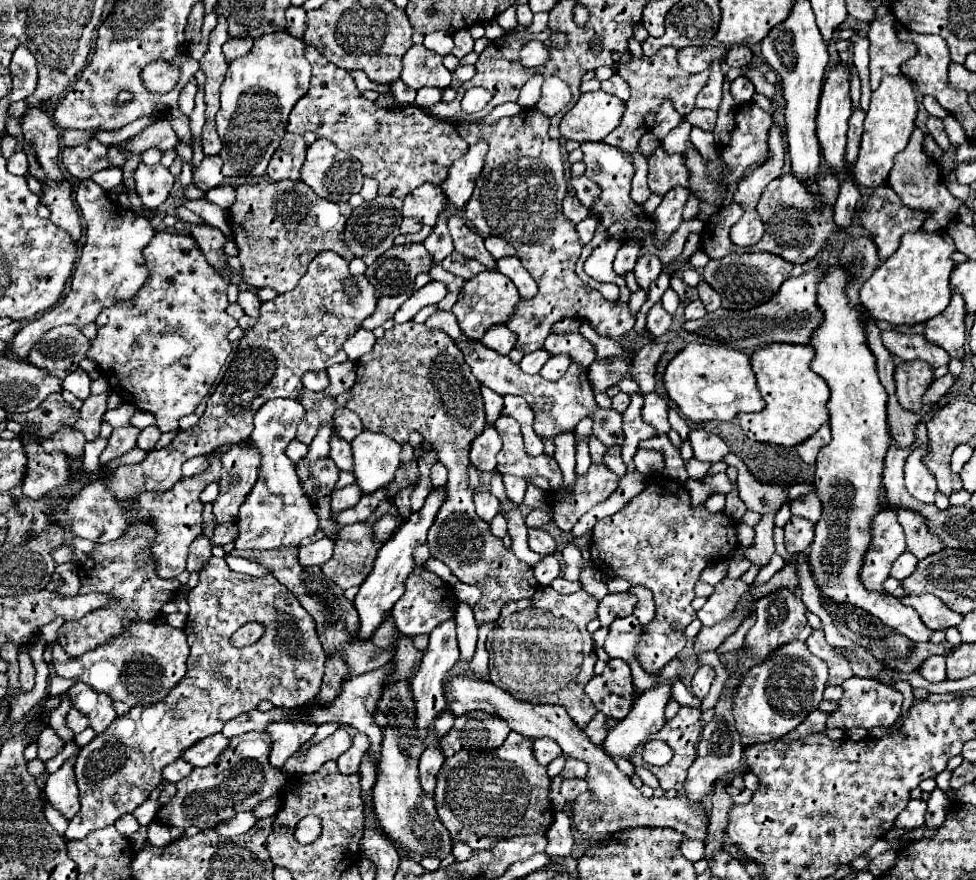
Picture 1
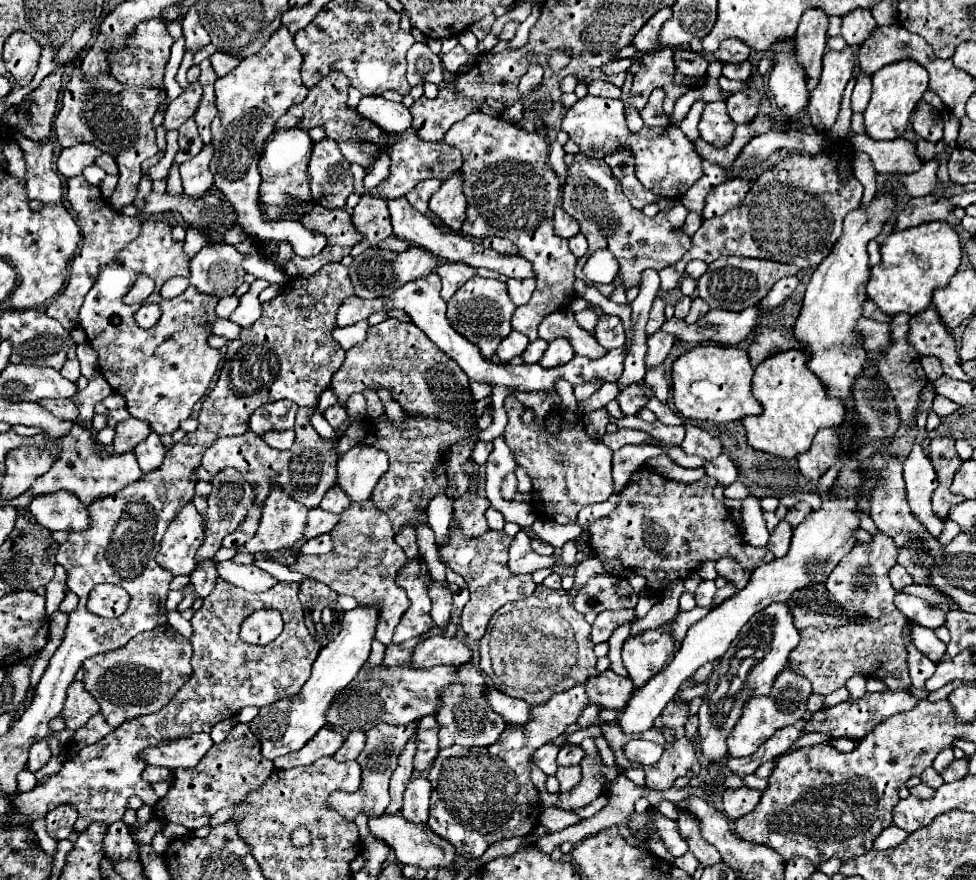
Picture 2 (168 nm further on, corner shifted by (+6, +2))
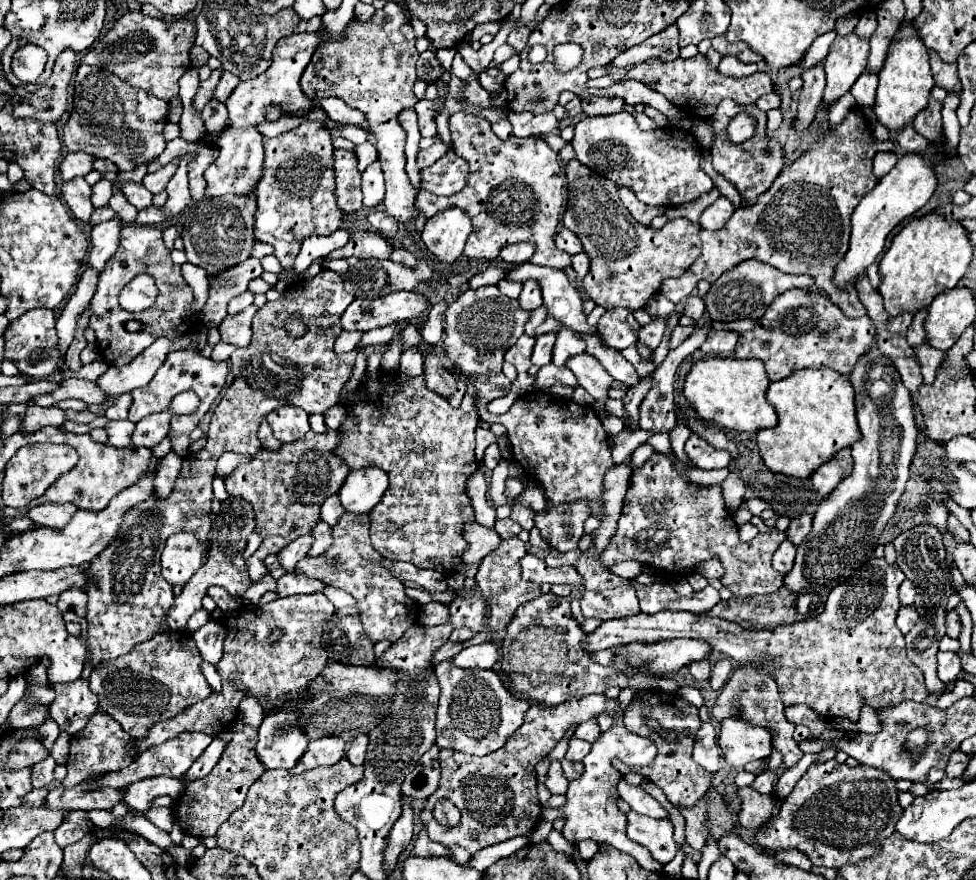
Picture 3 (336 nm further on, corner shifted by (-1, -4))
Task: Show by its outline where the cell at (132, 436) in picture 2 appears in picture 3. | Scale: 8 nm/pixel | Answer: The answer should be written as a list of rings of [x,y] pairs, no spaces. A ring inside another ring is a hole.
[[[167,409],[163,413],[153,413],[153,415],[141,419],[135,425],[135,431],[133,431],[133,437],[131,437],[131,447],[133,449],[139,449],[139,447],[151,449],[151,447],[155,447],[155,443],[161,443],[169,433],[171,417],[173,415]]]

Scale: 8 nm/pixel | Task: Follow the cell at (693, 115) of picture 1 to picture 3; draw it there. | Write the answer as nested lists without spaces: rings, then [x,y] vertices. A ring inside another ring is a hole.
[[[723,99],[719,103],[715,115],[709,119],[709,125],[713,127],[713,147],[711,147],[713,167],[725,179],[729,179],[731,183],[735,183],[735,187],[741,191],[741,195],[743,195],[743,199],[747,199],[747,203],[755,203],[757,195],[761,195],[763,191],[767,191],[767,187],[771,187],[773,179],[781,173],[781,167],[783,167],[781,145],[775,139],[767,139],[767,135],[765,135],[765,123],[767,123],[765,113],[759,111],[755,105],[737,105],[731,99]],[[739,111],[745,111],[751,117],[757,119],[755,135],[747,143],[727,143],[727,127],[729,127],[731,119]]]

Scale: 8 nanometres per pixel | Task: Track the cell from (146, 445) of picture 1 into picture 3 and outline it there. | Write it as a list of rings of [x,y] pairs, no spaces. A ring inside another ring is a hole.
[[[173,451],[159,459],[159,467],[155,467],[155,493],[159,497],[167,497],[175,485],[175,479],[181,469],[181,457]]]

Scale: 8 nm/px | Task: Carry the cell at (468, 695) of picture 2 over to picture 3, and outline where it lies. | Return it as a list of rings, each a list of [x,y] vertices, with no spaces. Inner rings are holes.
[[[449,661],[435,667],[441,687],[437,707],[437,745],[441,749],[461,751],[469,755],[487,755],[501,749],[523,723],[525,711],[531,707],[529,699],[513,697],[501,683],[501,675],[491,669],[461,669]]]

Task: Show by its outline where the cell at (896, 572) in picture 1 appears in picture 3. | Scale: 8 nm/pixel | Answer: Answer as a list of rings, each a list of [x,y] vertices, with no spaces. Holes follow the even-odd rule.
[[[905,579],[901,583],[901,587],[899,587],[899,599],[901,599],[903,605],[913,605],[913,601],[915,601],[915,587],[913,587],[913,583],[909,579]]]

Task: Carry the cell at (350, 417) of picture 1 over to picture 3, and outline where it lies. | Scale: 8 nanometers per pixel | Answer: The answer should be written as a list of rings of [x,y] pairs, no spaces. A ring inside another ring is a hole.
[[[335,405],[329,411],[325,411],[325,425],[327,425],[327,429],[339,429],[343,419],[347,419],[347,409],[343,405]]]

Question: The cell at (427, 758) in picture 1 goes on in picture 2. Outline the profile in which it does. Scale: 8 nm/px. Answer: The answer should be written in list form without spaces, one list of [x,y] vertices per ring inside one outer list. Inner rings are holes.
[[[416,777],[406,785],[402,815],[412,823],[426,823],[430,809],[430,785],[428,779]]]

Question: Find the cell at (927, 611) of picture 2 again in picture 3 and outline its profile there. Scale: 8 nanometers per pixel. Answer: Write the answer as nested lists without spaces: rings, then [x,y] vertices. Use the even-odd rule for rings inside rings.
[[[905,605],[899,609],[899,615],[897,615],[897,627],[901,629],[901,633],[905,635],[915,623],[919,621],[919,613],[913,605]]]

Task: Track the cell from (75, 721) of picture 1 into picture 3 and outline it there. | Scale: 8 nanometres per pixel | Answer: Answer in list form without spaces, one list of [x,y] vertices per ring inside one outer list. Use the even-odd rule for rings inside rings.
[[[61,731],[59,737],[57,737],[57,741],[55,741],[55,745],[53,745],[53,749],[49,751],[51,757],[53,757],[59,765],[67,761],[67,755],[69,755],[69,741],[71,741],[71,735],[69,735],[67,731]]]

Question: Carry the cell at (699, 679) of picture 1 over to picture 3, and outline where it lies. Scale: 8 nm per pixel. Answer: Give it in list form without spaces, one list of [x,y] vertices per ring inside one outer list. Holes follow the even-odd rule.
[[[721,659],[713,665],[713,671],[711,671],[711,679],[709,679],[709,685],[715,689],[715,691],[721,691],[725,681],[729,679],[733,671],[733,665],[731,665],[731,659]]]

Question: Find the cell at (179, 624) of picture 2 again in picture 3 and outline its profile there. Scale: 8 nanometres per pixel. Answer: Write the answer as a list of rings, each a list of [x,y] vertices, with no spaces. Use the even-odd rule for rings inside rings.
[[[203,661],[201,664],[201,671],[212,690],[221,691],[222,683],[216,668],[212,664]]]

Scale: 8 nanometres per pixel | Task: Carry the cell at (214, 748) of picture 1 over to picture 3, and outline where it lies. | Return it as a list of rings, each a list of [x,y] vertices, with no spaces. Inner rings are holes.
[[[181,733],[177,735],[175,739],[169,739],[157,747],[151,747],[147,749],[145,753],[139,755],[139,759],[135,759],[135,763],[131,763],[129,767],[125,767],[123,771],[113,771],[113,773],[107,773],[103,775],[95,785],[97,787],[127,787],[135,781],[141,781],[141,779],[147,779],[147,777],[159,777],[159,775],[167,775],[167,777],[181,777],[193,763],[195,759],[207,749],[207,745],[211,743],[211,737],[209,735],[203,735],[203,733]]]

